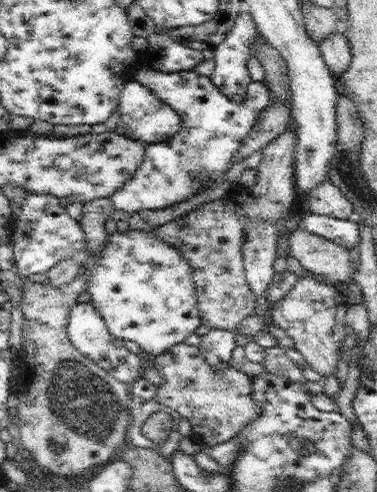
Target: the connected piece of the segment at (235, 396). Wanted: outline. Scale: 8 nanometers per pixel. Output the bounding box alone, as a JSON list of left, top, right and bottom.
[147,344,260,446]

